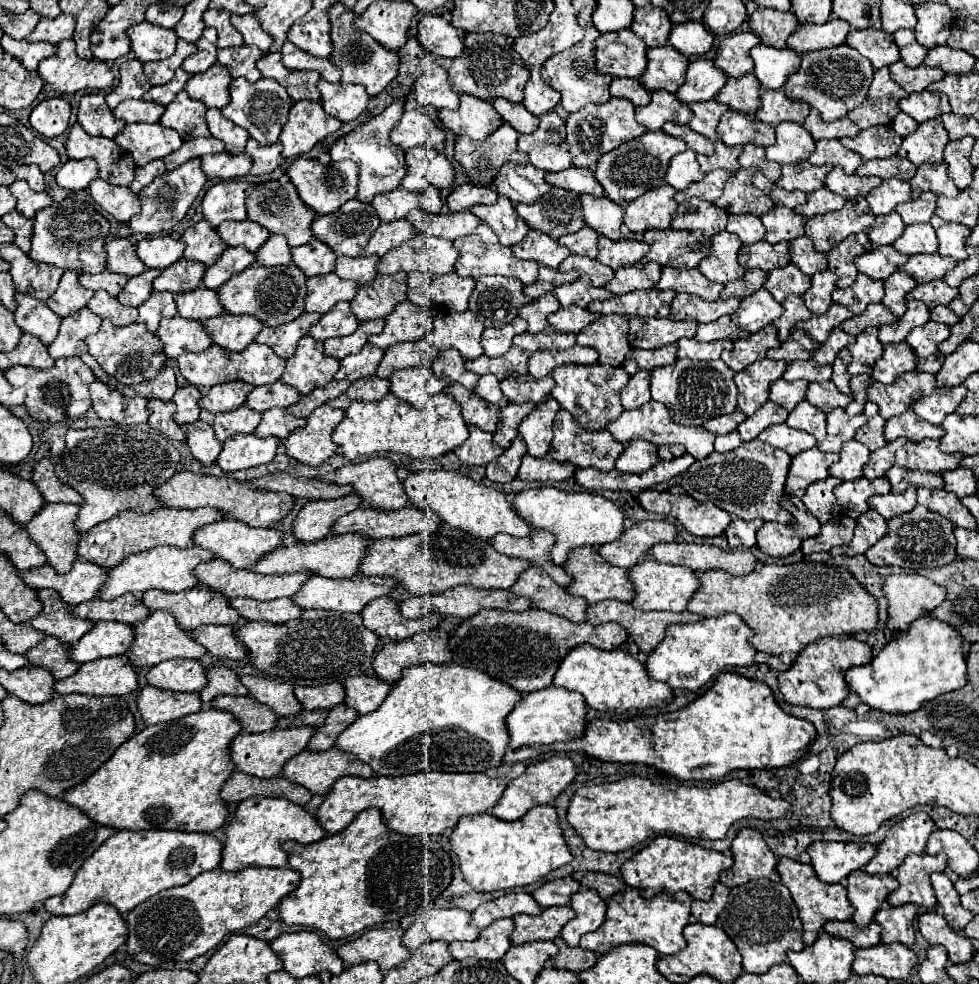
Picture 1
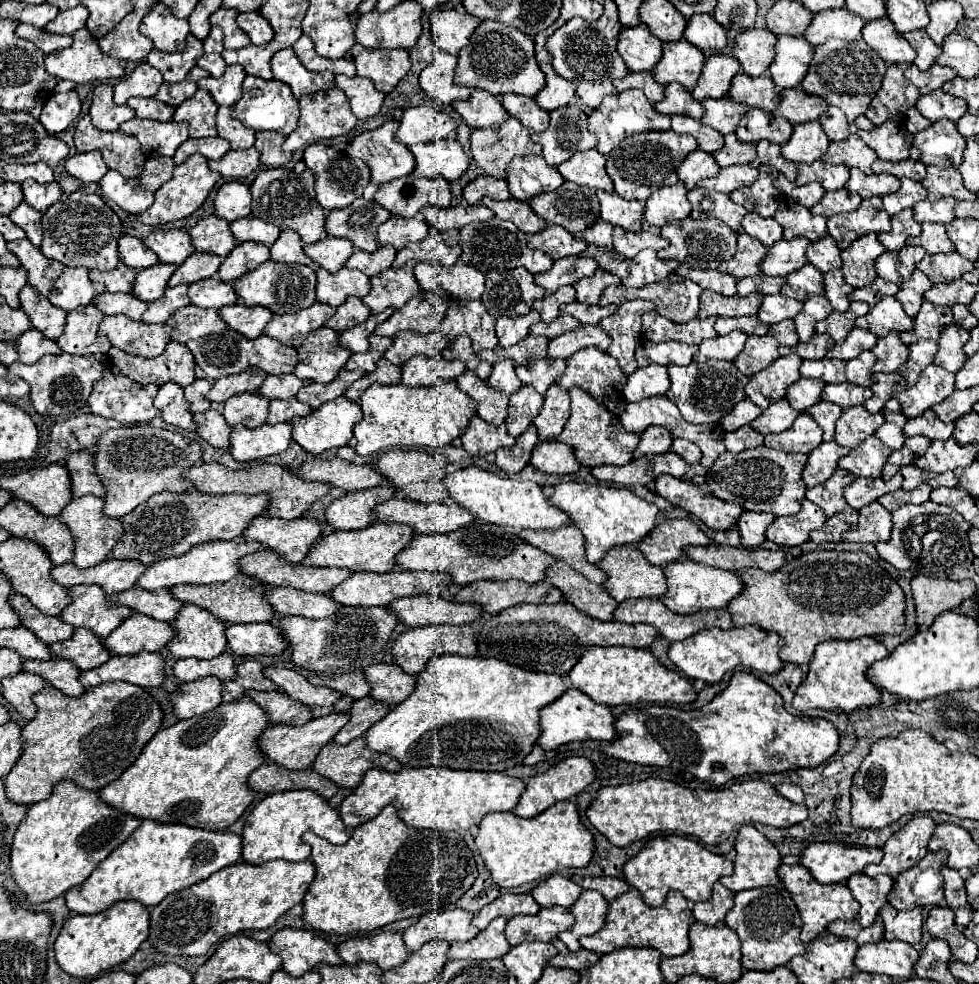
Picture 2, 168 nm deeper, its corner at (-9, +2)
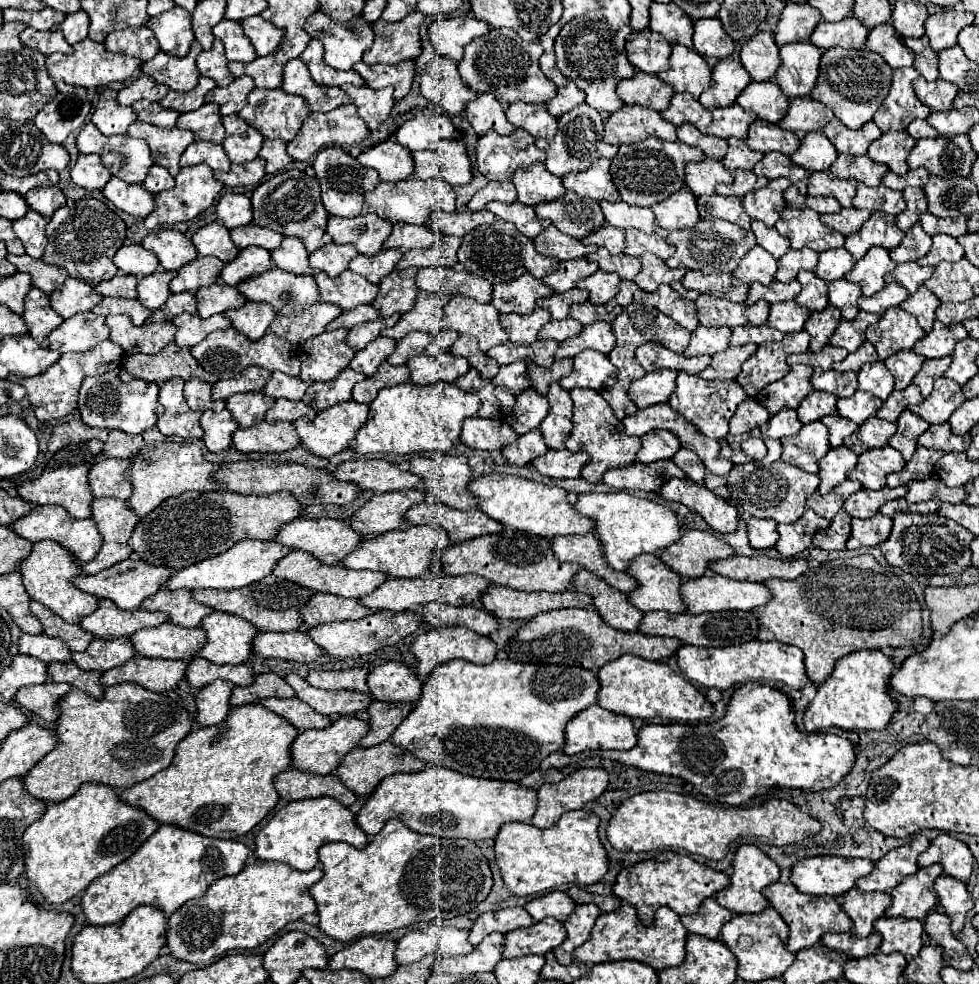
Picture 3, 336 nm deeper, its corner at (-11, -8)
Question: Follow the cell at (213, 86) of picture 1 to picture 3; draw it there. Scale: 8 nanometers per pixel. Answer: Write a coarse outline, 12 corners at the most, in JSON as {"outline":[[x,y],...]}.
{"outline":[[237,77],[229,87],[205,95],[221,107],[221,115],[239,113],[255,87],[253,79]]}

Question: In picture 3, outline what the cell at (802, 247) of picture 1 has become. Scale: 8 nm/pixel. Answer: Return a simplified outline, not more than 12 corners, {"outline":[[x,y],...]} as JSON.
{"outline":[[845,249],[819,255],[815,275],[841,279],[855,259]]}

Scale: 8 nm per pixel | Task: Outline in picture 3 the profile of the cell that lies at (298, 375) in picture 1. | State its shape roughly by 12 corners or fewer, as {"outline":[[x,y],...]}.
{"outline":[[347,331],[303,345],[301,379],[333,381],[353,359]]}

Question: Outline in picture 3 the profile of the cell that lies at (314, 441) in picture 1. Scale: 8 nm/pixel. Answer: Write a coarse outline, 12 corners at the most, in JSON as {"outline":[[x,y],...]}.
{"outline":[[345,401],[293,425],[317,457],[349,447],[369,405]]}

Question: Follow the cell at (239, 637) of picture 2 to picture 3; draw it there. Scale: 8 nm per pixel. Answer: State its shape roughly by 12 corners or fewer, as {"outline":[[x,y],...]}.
{"outline":[[305,631],[257,633],[253,655],[315,661],[321,647]]}

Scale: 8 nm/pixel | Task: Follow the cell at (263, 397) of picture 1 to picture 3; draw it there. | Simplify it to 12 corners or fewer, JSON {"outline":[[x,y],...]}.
{"outline":[[275,371],[263,393],[301,401],[309,383]]}

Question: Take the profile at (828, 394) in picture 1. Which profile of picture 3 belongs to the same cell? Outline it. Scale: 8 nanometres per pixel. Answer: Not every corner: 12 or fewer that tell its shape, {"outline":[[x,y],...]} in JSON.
{"outline":[[855,391],[837,401],[837,413],[861,425],[883,405],[873,395]]}

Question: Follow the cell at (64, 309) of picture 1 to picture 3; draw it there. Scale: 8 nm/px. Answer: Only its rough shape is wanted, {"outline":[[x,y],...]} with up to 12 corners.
{"outline":[[67,277],[51,293],[51,307],[63,319],[91,311],[101,301],[93,287]]}

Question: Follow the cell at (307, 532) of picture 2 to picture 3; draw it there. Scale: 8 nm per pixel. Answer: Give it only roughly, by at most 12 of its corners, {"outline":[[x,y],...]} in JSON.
{"outline":[[293,519],[275,541],[337,565],[361,541],[337,519]]}

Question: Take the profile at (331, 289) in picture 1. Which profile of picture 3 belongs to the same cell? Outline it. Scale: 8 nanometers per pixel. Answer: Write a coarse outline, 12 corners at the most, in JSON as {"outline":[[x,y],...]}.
{"outline":[[351,271],[317,273],[321,301],[343,311],[371,303],[379,289]]}

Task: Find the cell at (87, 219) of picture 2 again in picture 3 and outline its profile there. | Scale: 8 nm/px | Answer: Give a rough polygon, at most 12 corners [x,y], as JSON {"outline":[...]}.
{"outline":[[87,197],[47,223],[45,263],[97,285],[127,227]]}

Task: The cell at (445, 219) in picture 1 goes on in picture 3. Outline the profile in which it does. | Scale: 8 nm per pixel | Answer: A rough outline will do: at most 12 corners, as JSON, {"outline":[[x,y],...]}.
{"outline":[[489,211],[431,215],[441,235],[465,237],[471,229],[493,223]]}

